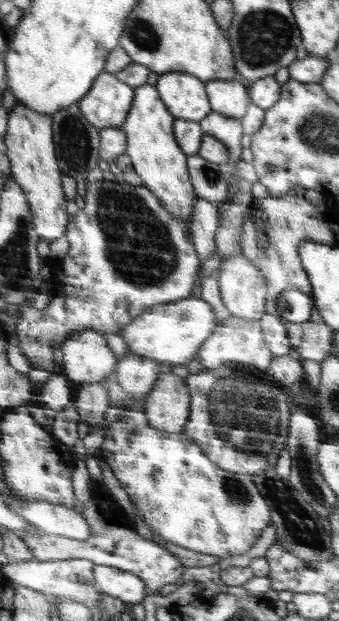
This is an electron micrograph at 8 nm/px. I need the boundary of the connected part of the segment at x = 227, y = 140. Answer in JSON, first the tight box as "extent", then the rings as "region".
{"extent":[198,110,244,166],"region":[[[213,110],[206,119],[202,119],[198,123],[201,125],[204,135],[210,135],[216,137],[216,140],[223,141],[230,150],[230,159],[227,163],[236,166],[241,160],[240,139],[244,135],[241,119],[235,116],[226,116]]]}

